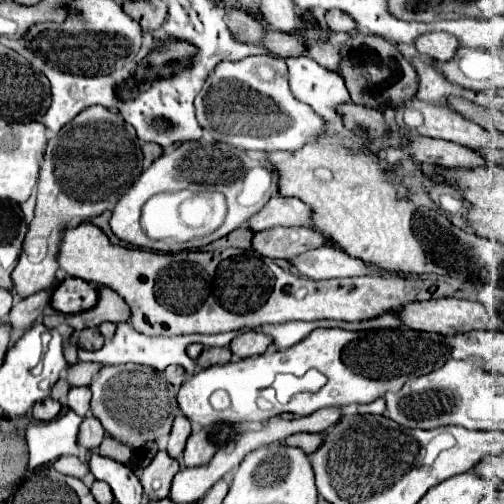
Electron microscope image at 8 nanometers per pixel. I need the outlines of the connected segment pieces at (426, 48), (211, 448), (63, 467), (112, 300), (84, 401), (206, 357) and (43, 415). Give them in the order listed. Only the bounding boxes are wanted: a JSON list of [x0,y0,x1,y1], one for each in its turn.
[[416,32,460,62],[182,430,216,466],[54,456,94,486],[68,286,130,330],[68,388,90,416],[198,348,232,368],[32,398,62,420]]

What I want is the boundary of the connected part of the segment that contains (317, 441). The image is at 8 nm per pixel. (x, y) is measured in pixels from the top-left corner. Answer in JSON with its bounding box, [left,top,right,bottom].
[284,434,324,454]

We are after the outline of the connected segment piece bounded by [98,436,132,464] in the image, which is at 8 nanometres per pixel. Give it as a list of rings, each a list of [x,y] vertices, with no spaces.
[[[106,436],[104,442],[100,444],[98,454],[106,456],[106,458],[112,458],[112,460],[116,460],[116,462],[122,462],[122,464],[130,464],[130,456],[132,456],[132,452],[128,450],[128,446],[124,446],[124,444],[108,438],[108,436]]]

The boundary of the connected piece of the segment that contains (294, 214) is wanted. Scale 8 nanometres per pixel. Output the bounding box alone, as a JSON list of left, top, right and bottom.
[246,196,308,232]

